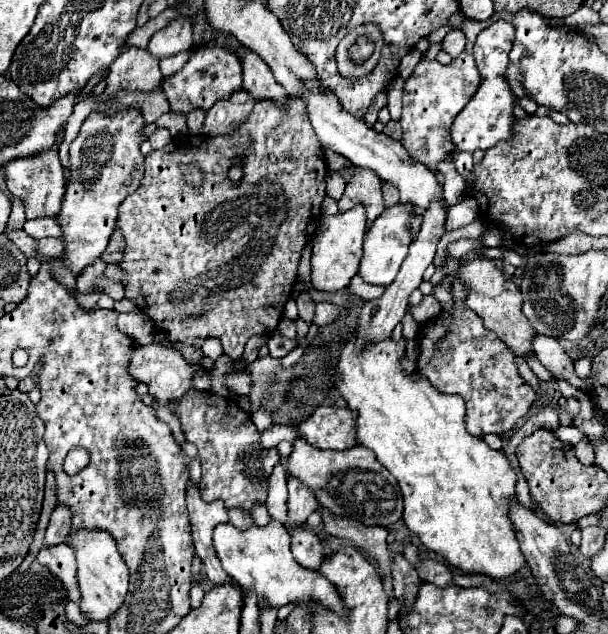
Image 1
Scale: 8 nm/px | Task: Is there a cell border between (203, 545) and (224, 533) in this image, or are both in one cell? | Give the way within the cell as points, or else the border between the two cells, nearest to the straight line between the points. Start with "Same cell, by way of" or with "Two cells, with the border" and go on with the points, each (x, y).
Two cells, with the border (230, 523), (219, 524), (214, 529), (213, 544), (214, 551), (217, 551), (223, 570), (225, 570), (226, 575), (233, 578), (236, 585)

